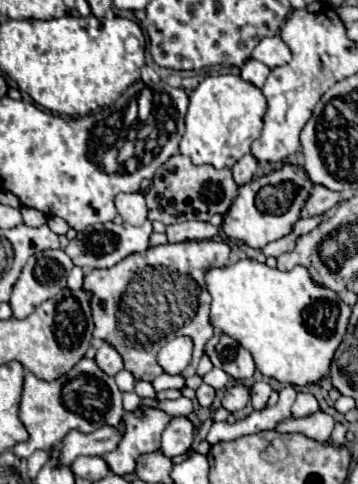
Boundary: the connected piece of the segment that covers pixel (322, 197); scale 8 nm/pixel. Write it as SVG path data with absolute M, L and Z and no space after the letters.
M316 185L302 210L302 216L314 216L314 214L328 212L334 206L338 206L340 200L342 200L342 196L334 194L334 190L326 190L326 186Z

